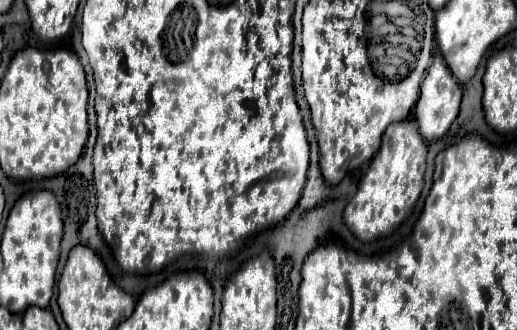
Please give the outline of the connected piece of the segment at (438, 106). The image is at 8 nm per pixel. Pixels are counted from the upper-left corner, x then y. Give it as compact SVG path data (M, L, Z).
M437 53L433 57L433 63L431 67L427 69L427 75L423 79L423 85L421 85L421 95L419 95L419 101L415 105L415 117L417 117L417 125L421 129L421 135L425 137L425 141L431 141L431 139L439 139L443 137L451 123L457 119L459 115L459 105L461 105L461 95L463 95L463 89L459 85L459 81L453 77L451 69L447 69L449 65L445 65L445 57L441 57L441 53Z

